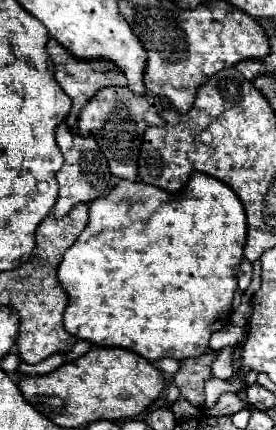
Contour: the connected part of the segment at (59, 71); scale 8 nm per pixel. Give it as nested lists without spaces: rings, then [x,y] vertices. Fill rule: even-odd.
[[[53,38],[47,44],[47,52],[55,64],[55,80],[57,84],[63,88],[63,92],[73,100],[71,112],[67,116],[67,126],[69,130],[77,128],[77,120],[79,120],[79,112],[81,108],[103,88],[109,86],[127,86],[127,78],[125,74],[121,74],[111,62],[77,62],[75,58],[69,58],[69,54],[65,54],[65,50],[61,50],[61,46],[57,46],[57,42],[53,42]]]

